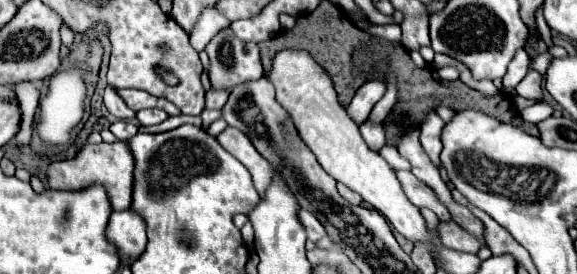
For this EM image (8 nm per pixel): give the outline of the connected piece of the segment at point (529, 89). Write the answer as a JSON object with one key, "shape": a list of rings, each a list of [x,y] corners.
{"shape":[[[528,72],[526,78],[514,88],[518,96],[540,102],[542,100],[542,74],[538,72]]]}

